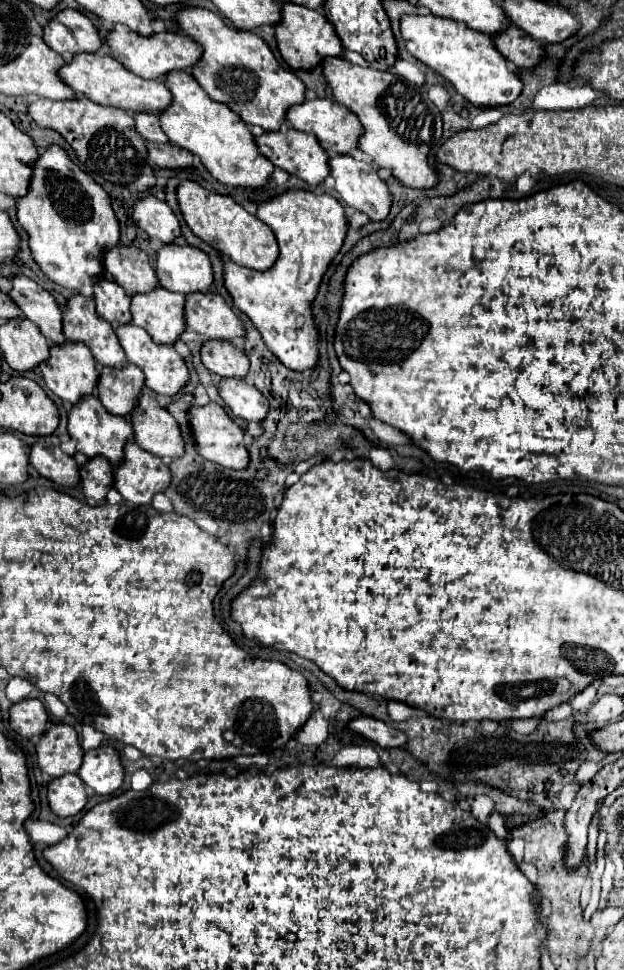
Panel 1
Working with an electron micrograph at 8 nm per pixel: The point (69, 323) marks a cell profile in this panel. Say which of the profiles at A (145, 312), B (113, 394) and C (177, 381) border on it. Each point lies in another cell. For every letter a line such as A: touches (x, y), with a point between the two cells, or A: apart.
A: apart
B: touches (114, 367)
C: touches (120, 345)

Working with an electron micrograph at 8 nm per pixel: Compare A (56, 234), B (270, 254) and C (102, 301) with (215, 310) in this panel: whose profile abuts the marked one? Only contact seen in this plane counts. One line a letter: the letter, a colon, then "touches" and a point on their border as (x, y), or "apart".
A: apart
B: apart
C: apart

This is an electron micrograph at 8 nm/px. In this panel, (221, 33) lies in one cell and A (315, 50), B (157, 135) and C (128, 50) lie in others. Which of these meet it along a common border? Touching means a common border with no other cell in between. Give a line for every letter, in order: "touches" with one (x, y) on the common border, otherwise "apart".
A: touches (287, 65)
B: apart
C: touches (194, 41)

